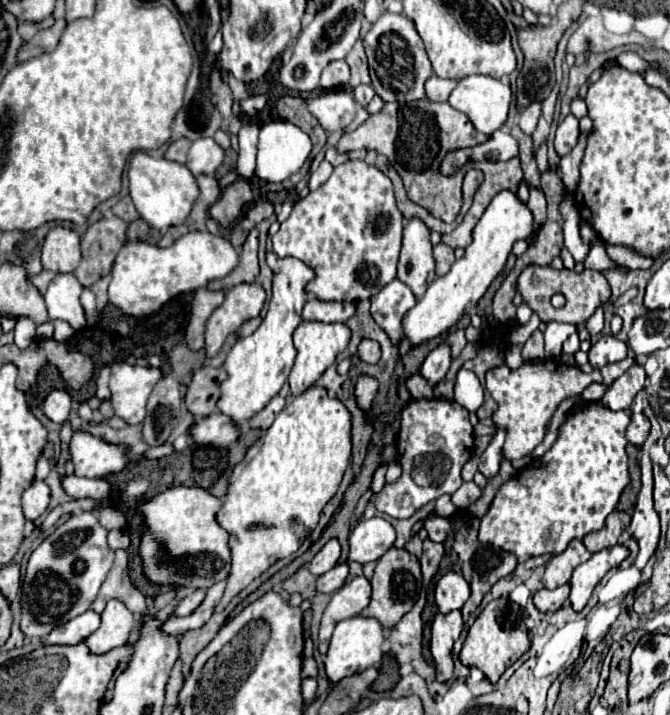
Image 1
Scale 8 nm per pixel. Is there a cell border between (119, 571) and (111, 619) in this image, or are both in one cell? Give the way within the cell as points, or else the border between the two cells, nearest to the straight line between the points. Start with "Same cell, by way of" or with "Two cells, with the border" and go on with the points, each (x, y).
Two cells, with the border (101, 613), (110, 600), (116, 599), (123, 602), (126, 608), (137, 617)

